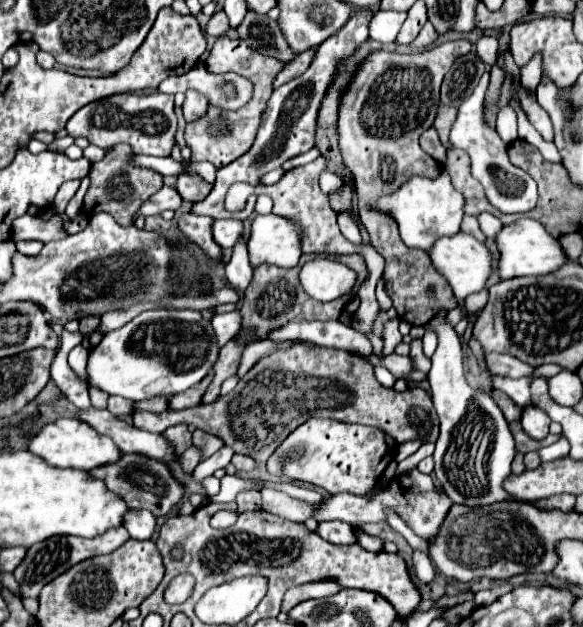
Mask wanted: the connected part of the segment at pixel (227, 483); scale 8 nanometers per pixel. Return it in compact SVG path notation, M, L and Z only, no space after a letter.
M225 475L220 482L220 491L210 499L212 502L232 502L235 501L237 494L243 490L258 490L251 479L241 479Z

